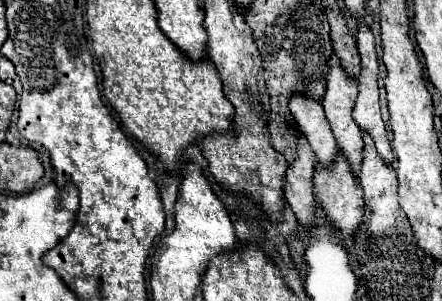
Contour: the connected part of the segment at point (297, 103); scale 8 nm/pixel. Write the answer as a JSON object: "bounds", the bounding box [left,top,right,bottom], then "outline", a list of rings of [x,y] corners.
{"bounds":[289,96,339,168],"outline":[[[295,96],[289,102],[289,110],[295,122],[299,124],[299,130],[303,130],[303,136],[307,136],[311,150],[317,154],[317,162],[323,168],[331,168],[339,154],[339,146],[333,138],[333,132],[325,118],[321,102]]]}

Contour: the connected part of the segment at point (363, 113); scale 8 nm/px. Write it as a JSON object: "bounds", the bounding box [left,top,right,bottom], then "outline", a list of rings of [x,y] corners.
{"bounds":[353,24,395,164],"outline":[[[361,24],[357,34],[357,48],[361,56],[361,74],[357,78],[359,84],[359,96],[353,108],[353,120],[359,124],[359,128],[369,134],[377,146],[377,152],[387,164],[393,164],[395,156],[391,150],[391,140],[385,130],[381,110],[379,110],[379,86],[377,86],[377,68],[379,60],[375,54],[375,42],[373,34],[365,24]]]}

